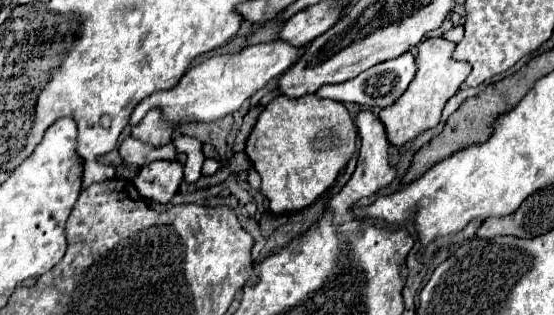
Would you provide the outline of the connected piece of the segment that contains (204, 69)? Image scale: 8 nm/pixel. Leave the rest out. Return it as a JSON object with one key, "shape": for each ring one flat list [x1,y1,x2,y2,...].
{"shape":[[273,40,267,44,255,44,255,46,243,48,241,52,235,52,235,54,207,58,205,62,193,66,179,80,175,88,155,92,147,100,143,100,131,114,129,124,137,126,143,120,143,116,155,106,161,106,167,122,175,122,175,124,215,122,225,114,239,110,239,106,247,98,251,98,259,88,263,88,271,78,291,68,303,54,305,54,305,46,293,46,293,44,287,44,285,40]]}

